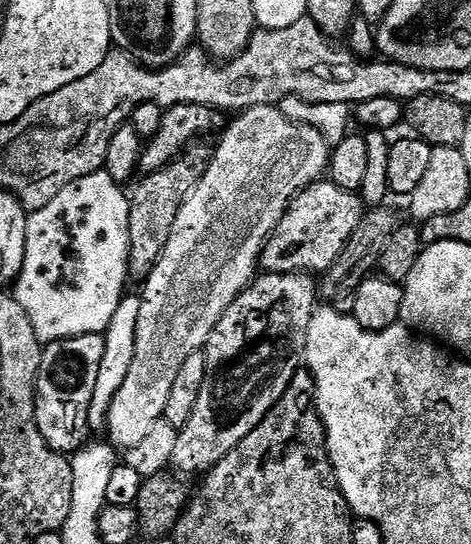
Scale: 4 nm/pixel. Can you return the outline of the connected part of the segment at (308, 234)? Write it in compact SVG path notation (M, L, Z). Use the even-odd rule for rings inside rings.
M329 179L315 181L290 202L280 223L266 240L261 268L268 273L326 273L339 258L363 214L364 204L358 193L344 191Z

